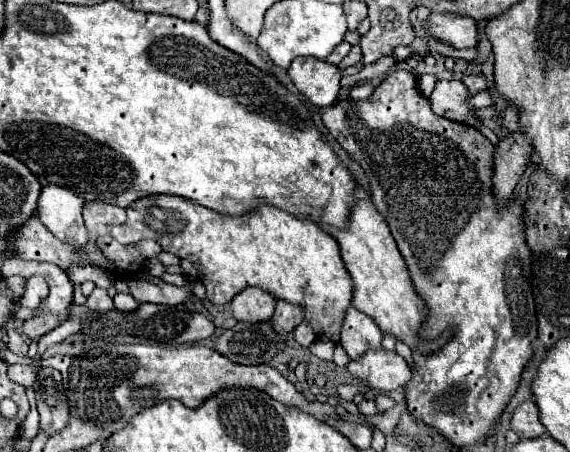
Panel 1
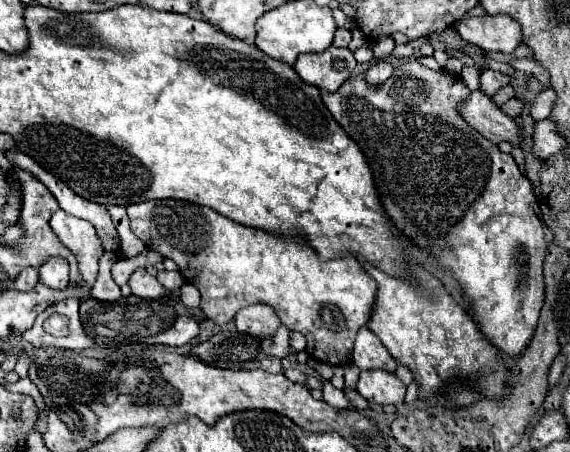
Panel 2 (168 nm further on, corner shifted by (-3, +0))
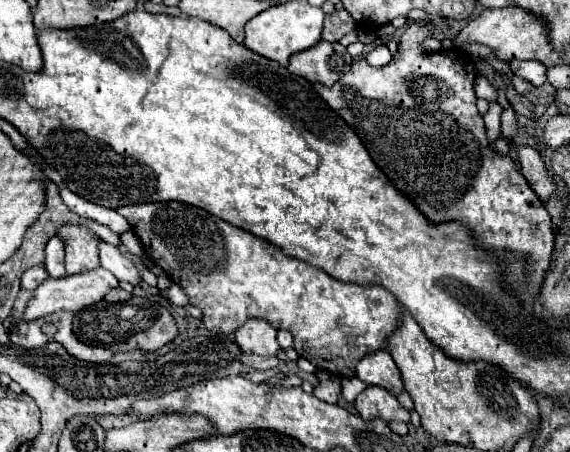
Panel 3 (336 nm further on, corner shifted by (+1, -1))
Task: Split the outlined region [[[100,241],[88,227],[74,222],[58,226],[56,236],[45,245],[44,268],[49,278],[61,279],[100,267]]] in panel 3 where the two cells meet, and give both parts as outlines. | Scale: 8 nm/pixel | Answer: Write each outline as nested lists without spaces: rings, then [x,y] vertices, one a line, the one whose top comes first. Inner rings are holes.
[[[66,222],[58,226],[56,236],[63,241],[67,275],[93,271],[101,266],[99,261],[101,239],[96,237],[94,231],[74,222]]]
[[[51,237],[47,241],[46,255],[44,260],[44,268],[49,278],[61,279],[67,277],[65,268],[65,250],[63,249],[63,241],[60,237]]]

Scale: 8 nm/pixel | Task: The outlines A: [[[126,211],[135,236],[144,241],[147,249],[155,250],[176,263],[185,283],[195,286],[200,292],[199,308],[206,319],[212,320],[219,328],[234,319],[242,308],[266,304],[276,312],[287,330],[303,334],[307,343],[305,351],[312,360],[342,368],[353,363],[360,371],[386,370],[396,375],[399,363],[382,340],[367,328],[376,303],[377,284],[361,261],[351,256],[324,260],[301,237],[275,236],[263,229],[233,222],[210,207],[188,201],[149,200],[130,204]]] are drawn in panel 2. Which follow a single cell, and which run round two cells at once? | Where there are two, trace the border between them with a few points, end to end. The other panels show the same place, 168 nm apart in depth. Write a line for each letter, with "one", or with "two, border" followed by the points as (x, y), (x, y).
A: two, border (366, 327), (361, 327), (354, 336), (351, 352), (353, 362)

